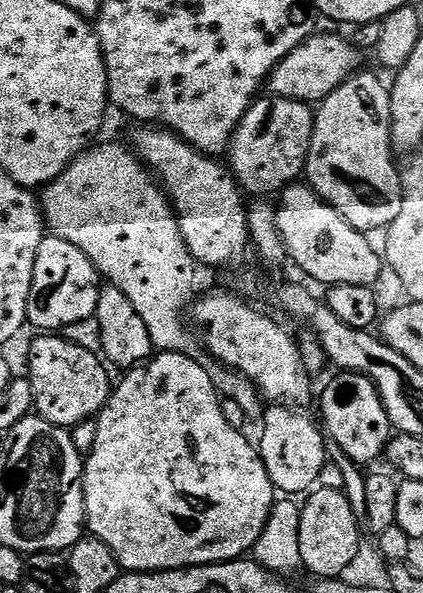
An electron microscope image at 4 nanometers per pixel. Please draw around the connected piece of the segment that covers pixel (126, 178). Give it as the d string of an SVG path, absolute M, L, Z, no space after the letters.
M96 145L86 149L55 180L44 186L42 193L45 194L40 194L39 204L48 232L59 239L67 239L67 243L75 243L75 247L79 247L79 251L83 251L83 255L91 259L98 274L108 284L118 285L123 295L131 299L131 307L139 311L139 319L143 319L143 323L147 323L147 331L151 331L154 350L182 353L195 359L207 371L207 375L211 375L211 383L216 387L218 394L227 395L228 400L243 407L246 422L264 421L267 405L260 391L241 373L227 368L220 361L213 360L205 352L200 340L191 332L186 314L185 317L181 314L181 308L185 304L186 308L194 296L193 284L197 281L199 266L189 254L187 243L179 231L177 215L173 212L162 186L132 148L124 149L121 145Z

